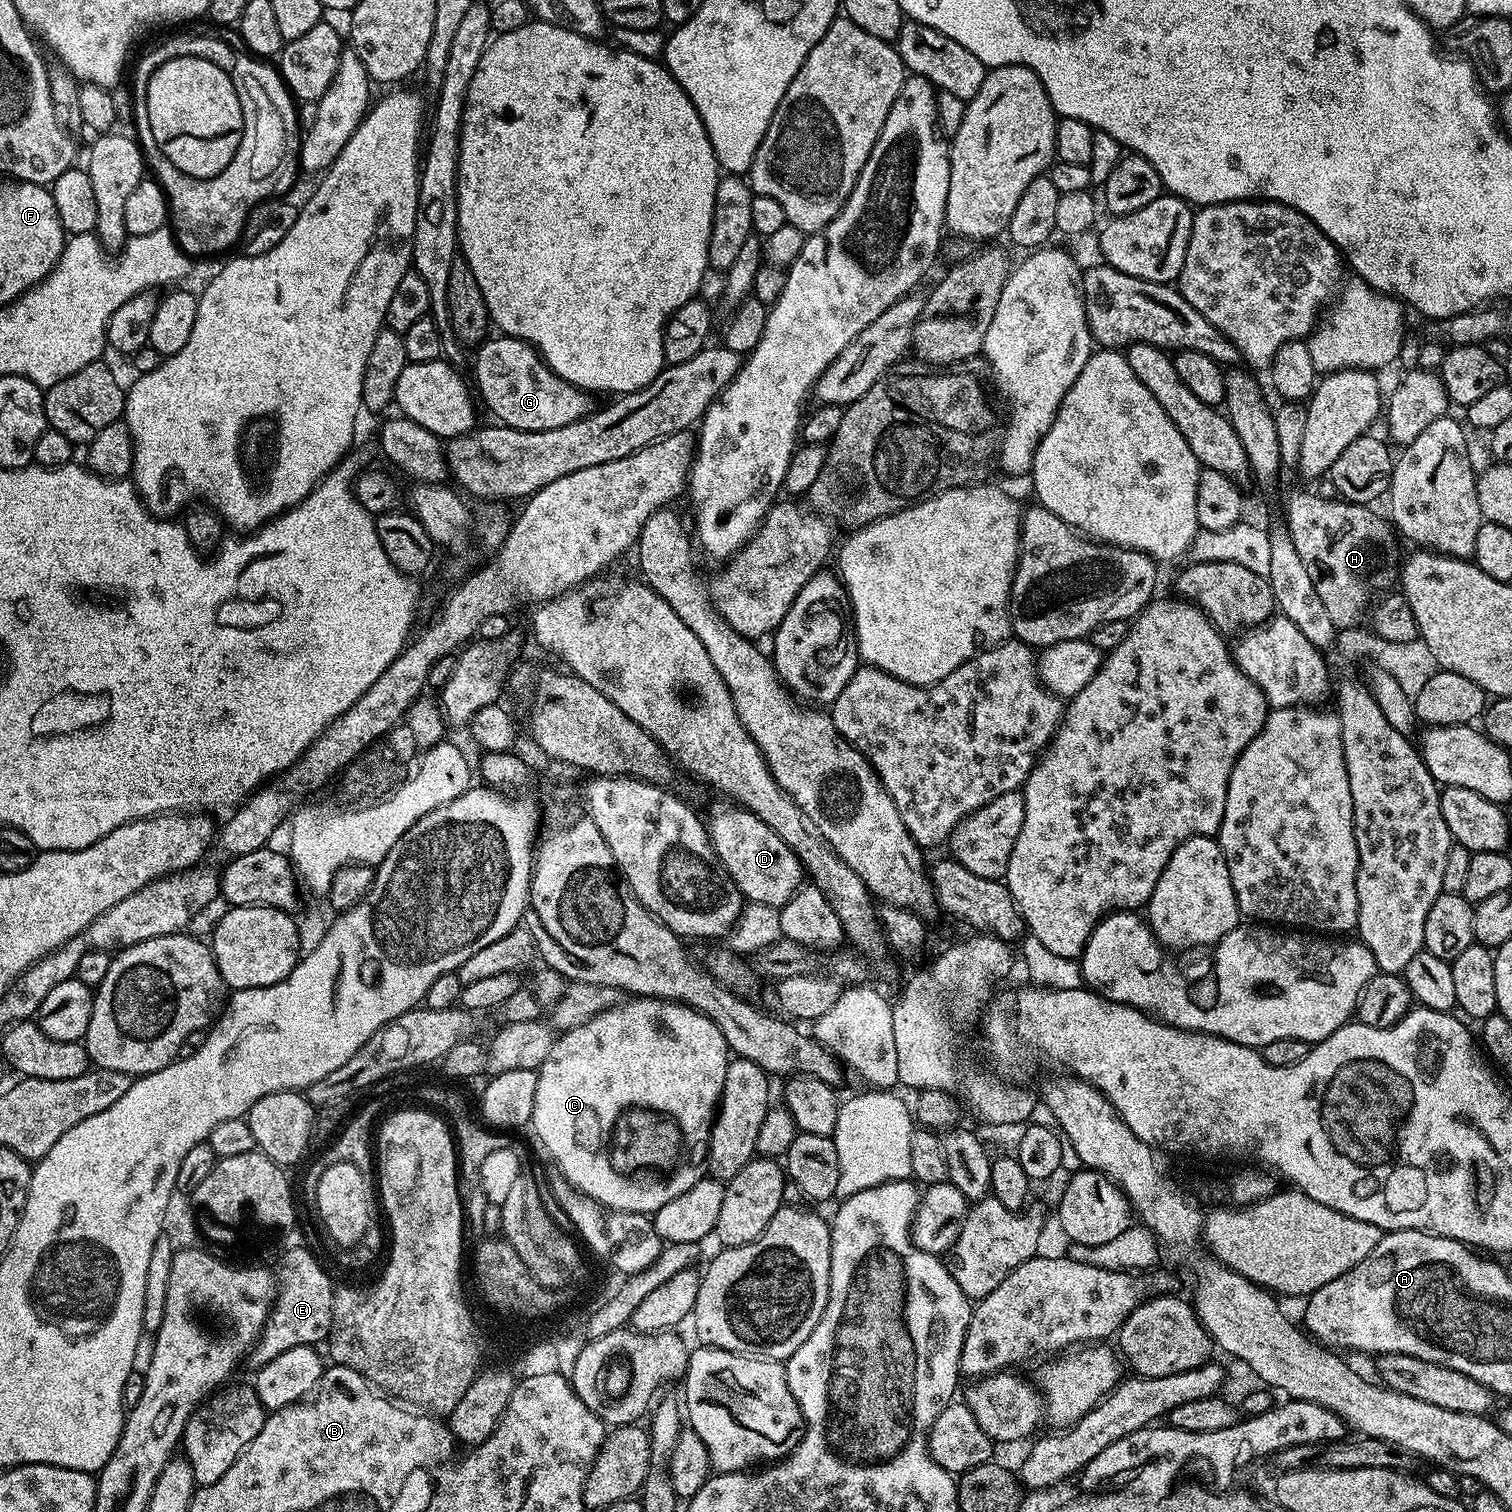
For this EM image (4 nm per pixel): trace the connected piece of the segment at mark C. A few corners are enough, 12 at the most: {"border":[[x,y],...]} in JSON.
{"border":[[625,999],[559,1033],[530,1125],[571,1188],[654,1214],[706,1172],[730,1053]]}

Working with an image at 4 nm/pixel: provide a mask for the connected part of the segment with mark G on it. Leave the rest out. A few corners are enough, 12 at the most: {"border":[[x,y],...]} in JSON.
{"border":[[528,341],[477,347],[481,403],[537,432],[588,415],[589,393]]}

